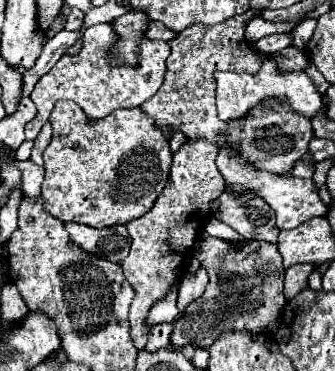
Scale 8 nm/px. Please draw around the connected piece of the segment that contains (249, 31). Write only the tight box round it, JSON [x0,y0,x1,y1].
[245,17,293,43]

